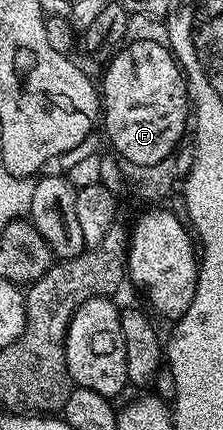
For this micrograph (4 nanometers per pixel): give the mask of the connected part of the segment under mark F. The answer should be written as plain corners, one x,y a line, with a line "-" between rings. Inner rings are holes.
155,40
125,42
112,55
103,70
102,134
105,139
108,137
109,147
113,151
123,150
128,158
133,158
136,162
152,163
156,162
157,158
163,158
164,154
168,153
169,146
178,146
180,137
186,131
184,121
187,118
189,121
190,118
190,95
184,71
171,49

